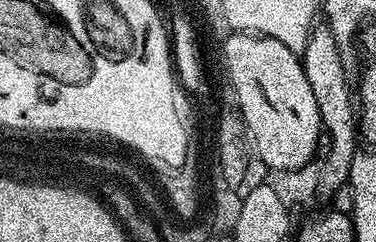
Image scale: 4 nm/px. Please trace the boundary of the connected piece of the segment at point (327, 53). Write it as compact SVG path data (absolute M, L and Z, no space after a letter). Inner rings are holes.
M321 22L310 28L309 37L305 43L304 52L300 53L301 65L307 74L307 83L311 85L311 90L315 93L315 102L319 106L319 118L321 127L329 133L329 145L331 151L327 155L320 157L318 168L318 190L317 196L331 198L339 186L349 183L351 174L351 162L355 162L359 151L359 116L355 111L355 96L349 93L349 78L345 74L345 64L341 61L342 45L335 38L335 34L330 30L329 25Z

